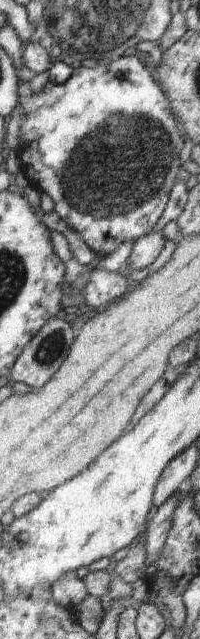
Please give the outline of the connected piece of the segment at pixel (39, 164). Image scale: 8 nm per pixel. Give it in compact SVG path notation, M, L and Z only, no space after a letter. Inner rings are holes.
M121 56L112 60L108 65L98 63L90 65L76 65L72 75L62 84L47 82L41 93L33 93L30 89L30 82L19 84L18 103L23 107L23 118L19 132L19 144L17 156L20 163L20 180L33 188L47 193L53 200L54 212L77 233L81 234L83 241L99 255L109 255L123 243L133 239L135 241L141 236L146 236L152 231L152 227L159 221L167 206L176 177L181 169L179 153L183 149L183 134L177 128L177 119L172 112L170 103L163 93L159 84L153 80L151 72L145 67L144 63L135 56Z

